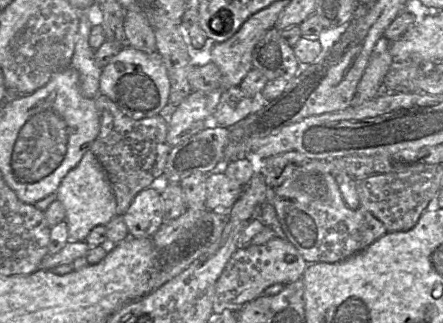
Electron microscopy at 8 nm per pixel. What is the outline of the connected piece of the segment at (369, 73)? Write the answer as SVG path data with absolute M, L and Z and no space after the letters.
M383 35L376 42L350 105L360 105L378 95L379 87L393 62L389 43Z

